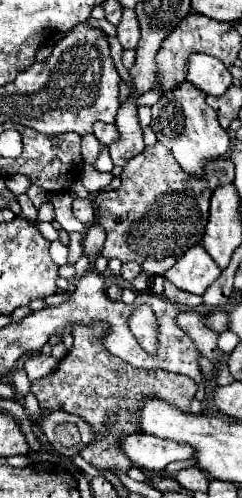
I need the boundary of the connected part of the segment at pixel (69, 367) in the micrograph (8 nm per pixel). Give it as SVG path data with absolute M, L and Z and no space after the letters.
M77 326L77 332L73 332L71 352L59 360L59 366L53 370L53 374L33 382L31 392L37 396L43 412L63 410L77 414L87 424L91 424L95 430L95 440L81 450L81 456L101 470L119 474L133 466L121 450L121 440L129 434L141 432L138 423L141 401L145 398L161 398L189 414L197 384L183 374L135 368L125 360L109 354L105 346L101 346L101 338L97 338L97 334L101 334L101 326L93 326L93 330L89 330L89 326Z

